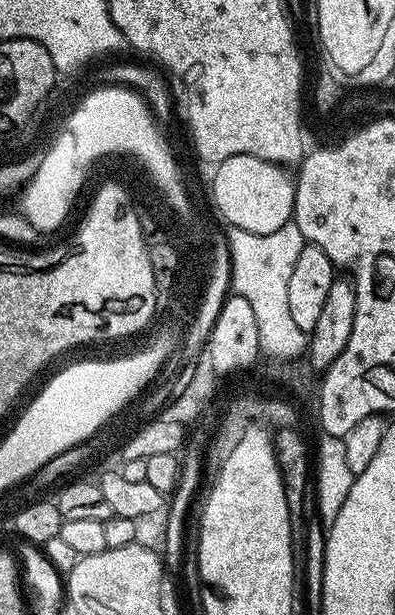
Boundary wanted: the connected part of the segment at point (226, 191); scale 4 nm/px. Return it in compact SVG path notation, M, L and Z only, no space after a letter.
M231 155L215 168L214 177L218 181L218 189L212 195L215 210L220 210L219 218L225 224L233 223L238 230L248 235L269 235L279 227L285 227L294 215L294 204L296 202L296 189L293 180L283 166L270 163L266 159L259 159L253 155Z

